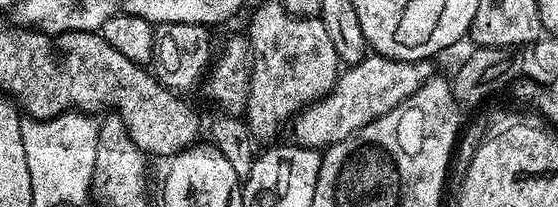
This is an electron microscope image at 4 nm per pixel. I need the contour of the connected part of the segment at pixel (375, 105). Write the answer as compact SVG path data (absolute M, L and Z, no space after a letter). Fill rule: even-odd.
M377 55L366 56L360 63L349 66L339 76L331 93L294 114L293 144L301 145L304 149L325 151L330 146L348 139L356 131L368 127L368 123L380 119L380 115L388 115L388 111L404 103L408 95L420 91L424 83L435 77L434 64L435 62L430 59L401 61Z

